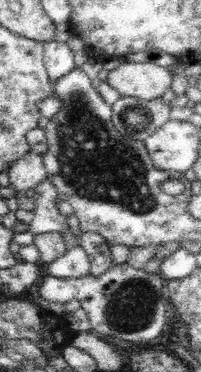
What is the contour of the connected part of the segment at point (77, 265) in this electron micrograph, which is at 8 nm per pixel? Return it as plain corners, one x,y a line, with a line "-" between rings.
80,244
68,249
48,265
48,274
56,278
82,278
90,275
90,259

